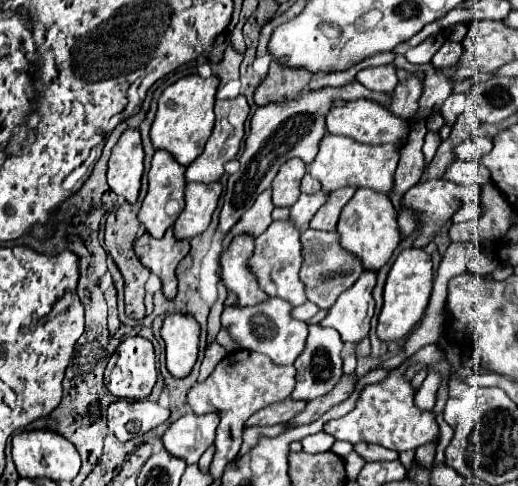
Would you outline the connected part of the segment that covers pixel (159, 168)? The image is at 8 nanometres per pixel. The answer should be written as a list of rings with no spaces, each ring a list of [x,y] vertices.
[[[155,151],[151,169],[149,169],[149,191],[139,209],[139,221],[145,231],[161,239],[165,231],[175,223],[175,215],[167,213],[167,203],[177,201],[183,209],[183,191],[185,191],[185,167],[181,167],[167,151]]]

